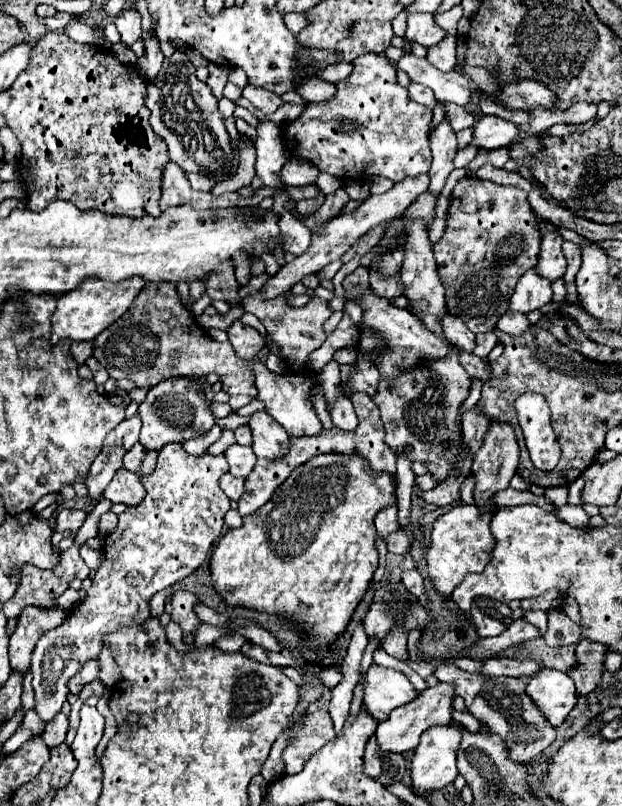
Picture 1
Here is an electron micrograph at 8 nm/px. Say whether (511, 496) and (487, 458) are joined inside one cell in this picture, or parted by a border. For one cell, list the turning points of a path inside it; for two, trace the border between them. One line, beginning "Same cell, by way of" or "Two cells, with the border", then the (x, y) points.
Two cells, with the border (495, 509), (491, 498), (496, 493), (510, 486)

